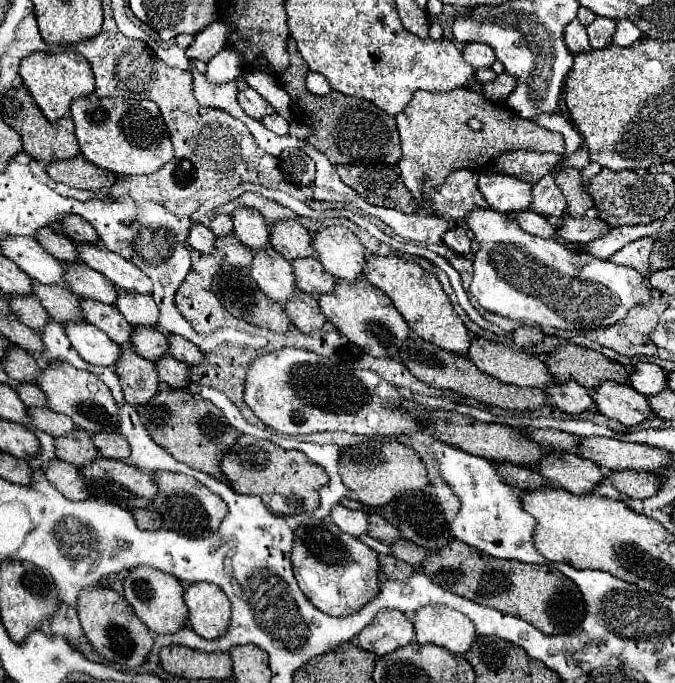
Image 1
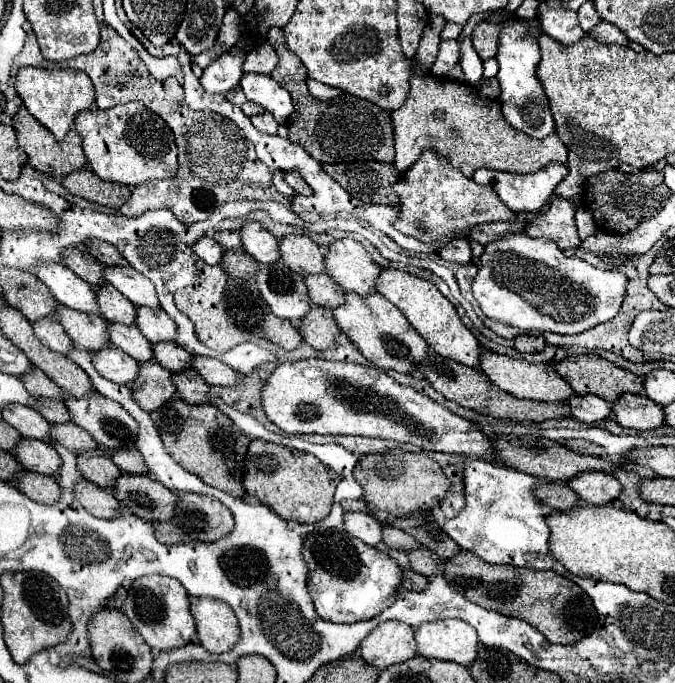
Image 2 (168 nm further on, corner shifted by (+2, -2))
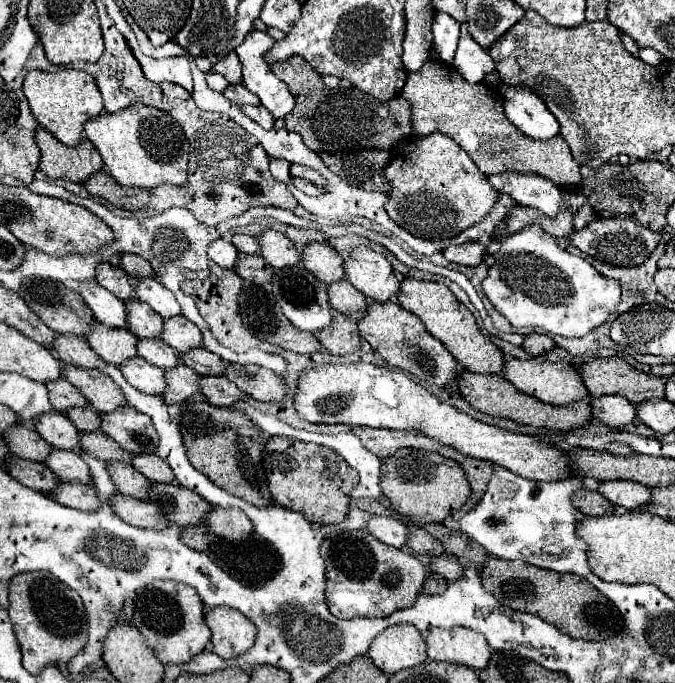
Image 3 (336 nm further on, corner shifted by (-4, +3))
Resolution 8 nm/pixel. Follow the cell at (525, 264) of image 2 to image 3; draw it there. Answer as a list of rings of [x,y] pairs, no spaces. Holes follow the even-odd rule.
[[[531,224],[521,232],[509,234],[501,240],[499,254],[493,254],[493,264],[489,268],[487,278],[483,280],[483,292],[487,294],[489,302],[511,322],[513,328],[533,328],[541,334],[551,336],[567,336],[579,338],[591,332],[593,328],[601,326],[609,320],[611,314],[617,312],[617,304],[621,300],[621,284],[613,278],[605,278],[599,274],[587,260],[569,254],[567,250],[557,246],[555,236],[545,234],[541,226]]]

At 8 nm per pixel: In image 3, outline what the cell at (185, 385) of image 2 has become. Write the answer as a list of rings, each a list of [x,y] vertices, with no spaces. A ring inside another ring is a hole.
[[[201,376],[201,394],[213,406],[233,406],[243,392],[225,376]]]

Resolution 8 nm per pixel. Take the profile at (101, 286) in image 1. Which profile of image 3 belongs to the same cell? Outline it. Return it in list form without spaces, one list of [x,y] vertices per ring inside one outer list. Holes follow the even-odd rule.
[[[131,298],[129,302],[125,302],[125,308],[127,308],[127,322],[129,322],[127,328],[135,336],[141,336],[141,338],[161,336],[163,318],[159,314],[153,314],[153,310],[149,310],[149,306],[145,306],[145,302]]]

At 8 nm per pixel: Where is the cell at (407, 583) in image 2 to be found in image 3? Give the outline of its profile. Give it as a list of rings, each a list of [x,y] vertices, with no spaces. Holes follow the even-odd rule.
[[[429,574],[429,578],[423,582],[423,592],[425,594],[441,594],[447,588],[447,580],[443,580],[437,574]]]

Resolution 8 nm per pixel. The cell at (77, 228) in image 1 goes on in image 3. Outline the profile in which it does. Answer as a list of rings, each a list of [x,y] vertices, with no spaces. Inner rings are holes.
[[[121,254],[121,268],[135,278],[147,278],[153,276],[153,270],[149,262],[137,254]]]

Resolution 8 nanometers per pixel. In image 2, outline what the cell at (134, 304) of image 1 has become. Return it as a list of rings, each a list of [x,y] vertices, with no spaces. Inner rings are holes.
[[[137,307],[137,323],[139,331],[155,345],[161,341],[175,341],[177,325],[167,317],[163,309]]]

